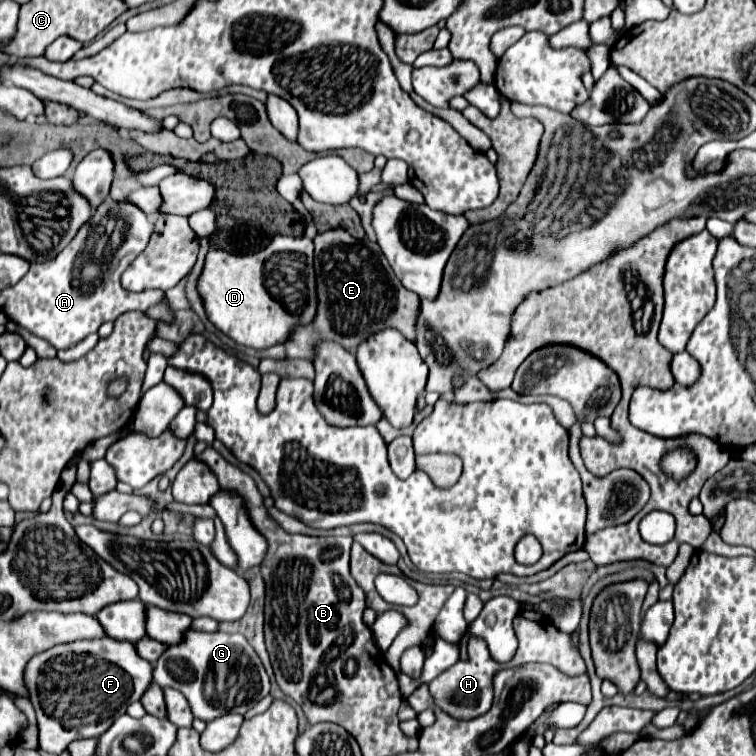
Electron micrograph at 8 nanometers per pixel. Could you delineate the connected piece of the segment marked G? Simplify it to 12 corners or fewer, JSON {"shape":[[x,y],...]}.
{"shape":[[187,629],[153,665],[201,721],[245,713],[269,675],[241,633]]}

